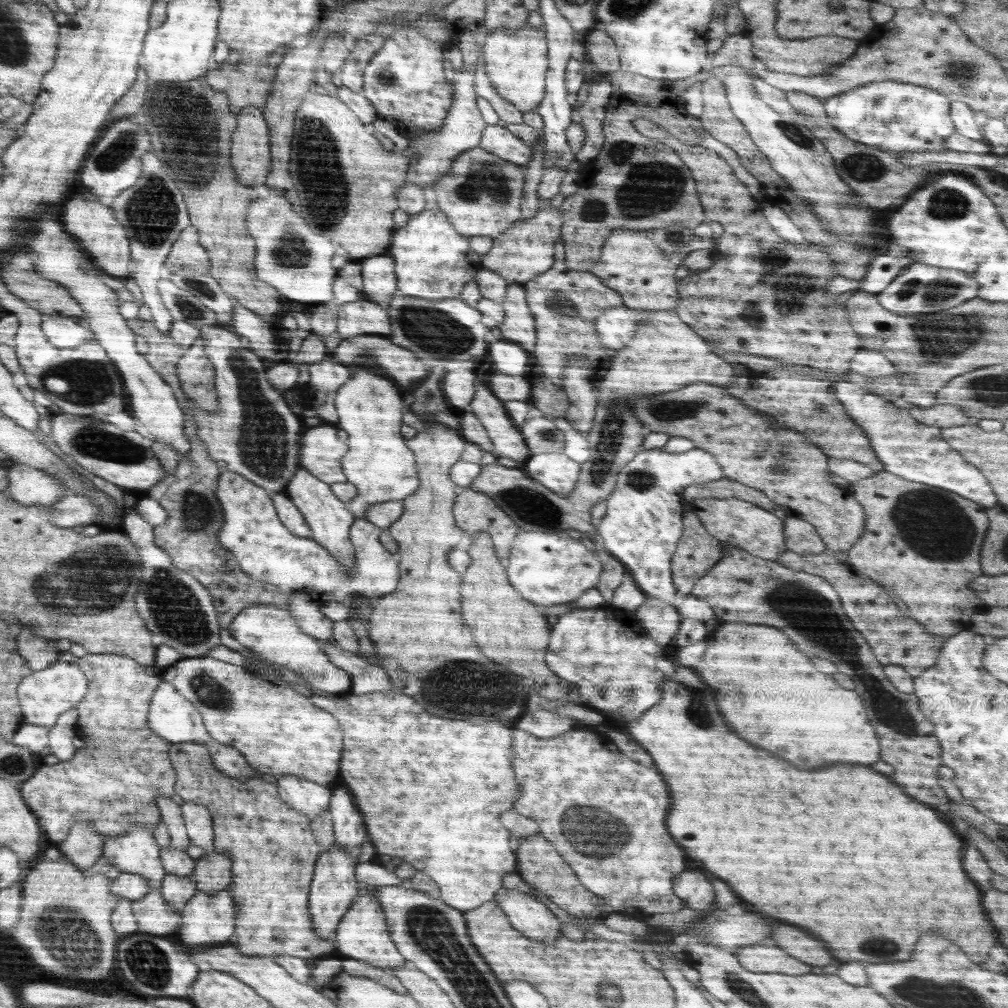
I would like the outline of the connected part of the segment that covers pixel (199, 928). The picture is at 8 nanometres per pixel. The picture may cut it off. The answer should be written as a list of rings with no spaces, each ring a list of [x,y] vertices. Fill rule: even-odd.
[[[230,889],[220,890],[214,894],[196,891],[191,899],[186,901],[181,910],[181,917],[176,933],[181,942],[190,948],[216,948],[234,940],[235,902]]]

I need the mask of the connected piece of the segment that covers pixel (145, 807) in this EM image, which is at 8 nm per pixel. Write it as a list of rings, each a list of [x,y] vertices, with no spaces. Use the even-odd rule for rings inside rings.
[[[87,653],[78,659],[77,664],[83,669],[88,684],[87,694],[77,704],[75,727],[78,728],[78,736],[90,744],[86,744],[86,748],[78,748],[70,760],[53,765],[40,763],[37,772],[20,784],[23,800],[39,817],[39,825],[49,844],[54,846],[64,842],[70,828],[80,822],[102,834],[103,843],[110,838],[116,840],[118,836],[126,836],[136,824],[149,828],[148,832],[154,832],[162,818],[156,796],[172,798],[176,782],[175,770],[169,759],[171,744],[148,730],[150,701],[162,678],[153,669],[144,668],[132,657],[120,653]]]

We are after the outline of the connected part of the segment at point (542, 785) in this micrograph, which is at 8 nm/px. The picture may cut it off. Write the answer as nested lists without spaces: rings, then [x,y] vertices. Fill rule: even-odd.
[[[581,726],[548,738],[515,728],[511,764],[522,796],[514,801],[514,810],[535,820],[540,834],[553,844],[578,880],[604,898],[605,906],[611,907],[612,912],[651,920],[654,915],[676,912],[684,906],[684,901],[672,892],[672,878],[684,870],[684,854],[666,830],[666,814],[670,810],[668,786],[662,774],[626,758],[608,738],[608,734]]]

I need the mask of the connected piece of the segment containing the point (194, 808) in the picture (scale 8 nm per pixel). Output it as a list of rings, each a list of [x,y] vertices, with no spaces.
[[[188,802],[182,804],[181,812],[191,844],[201,846],[206,852],[212,851],[215,837],[212,818],[210,818],[208,810],[200,804]]]

